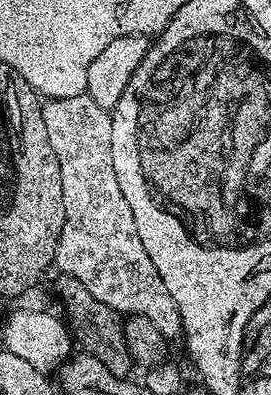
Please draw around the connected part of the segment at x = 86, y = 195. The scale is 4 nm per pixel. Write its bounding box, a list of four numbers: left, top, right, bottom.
[42,95,182,341]

